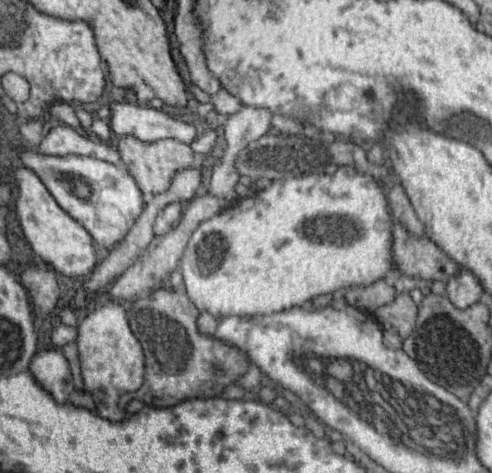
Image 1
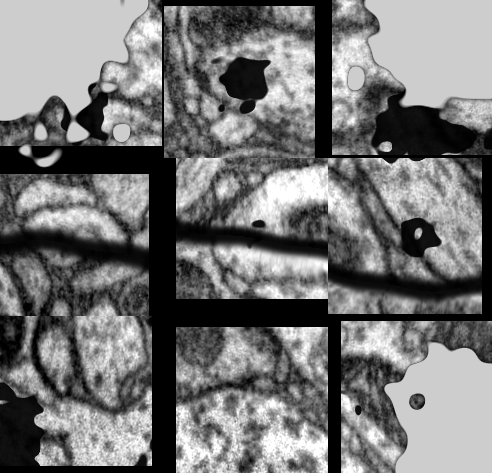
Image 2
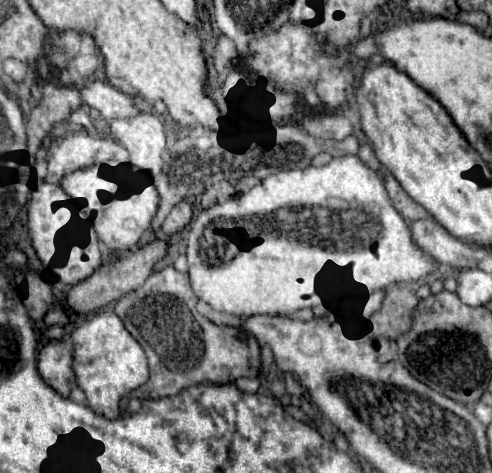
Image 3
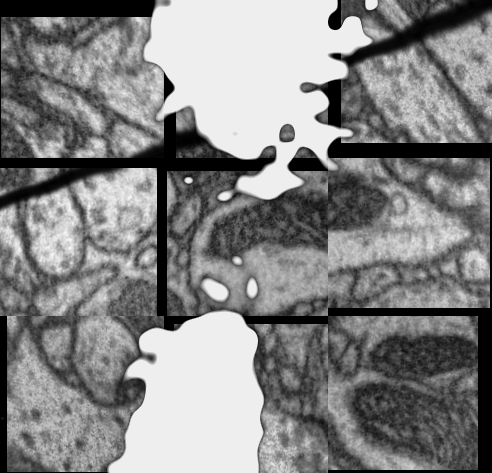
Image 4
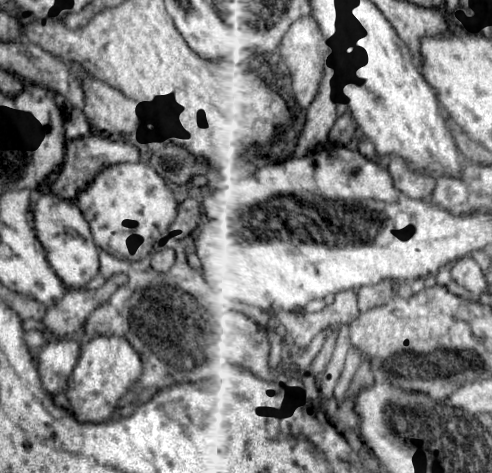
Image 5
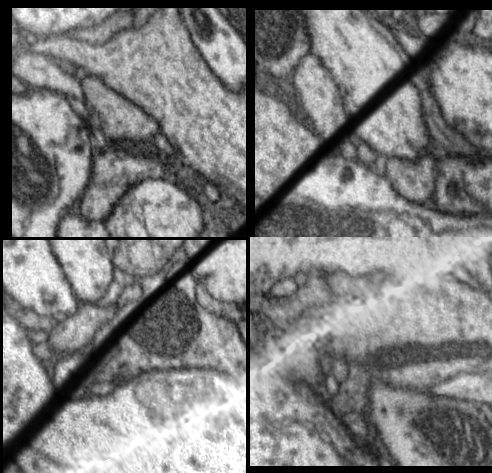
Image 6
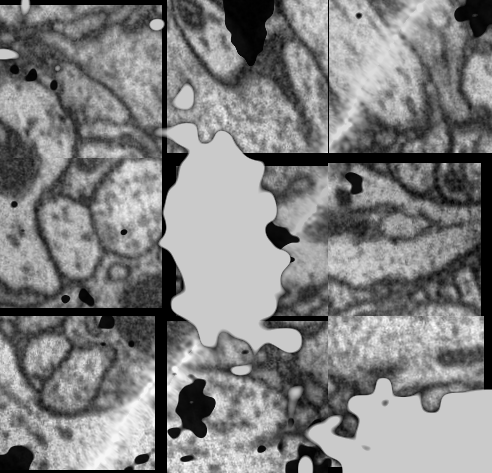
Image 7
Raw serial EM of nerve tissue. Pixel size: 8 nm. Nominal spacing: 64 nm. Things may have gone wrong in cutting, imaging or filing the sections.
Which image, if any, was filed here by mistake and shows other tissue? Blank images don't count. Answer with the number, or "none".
none

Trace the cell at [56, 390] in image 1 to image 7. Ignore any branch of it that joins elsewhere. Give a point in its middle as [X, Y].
[44, 353]

